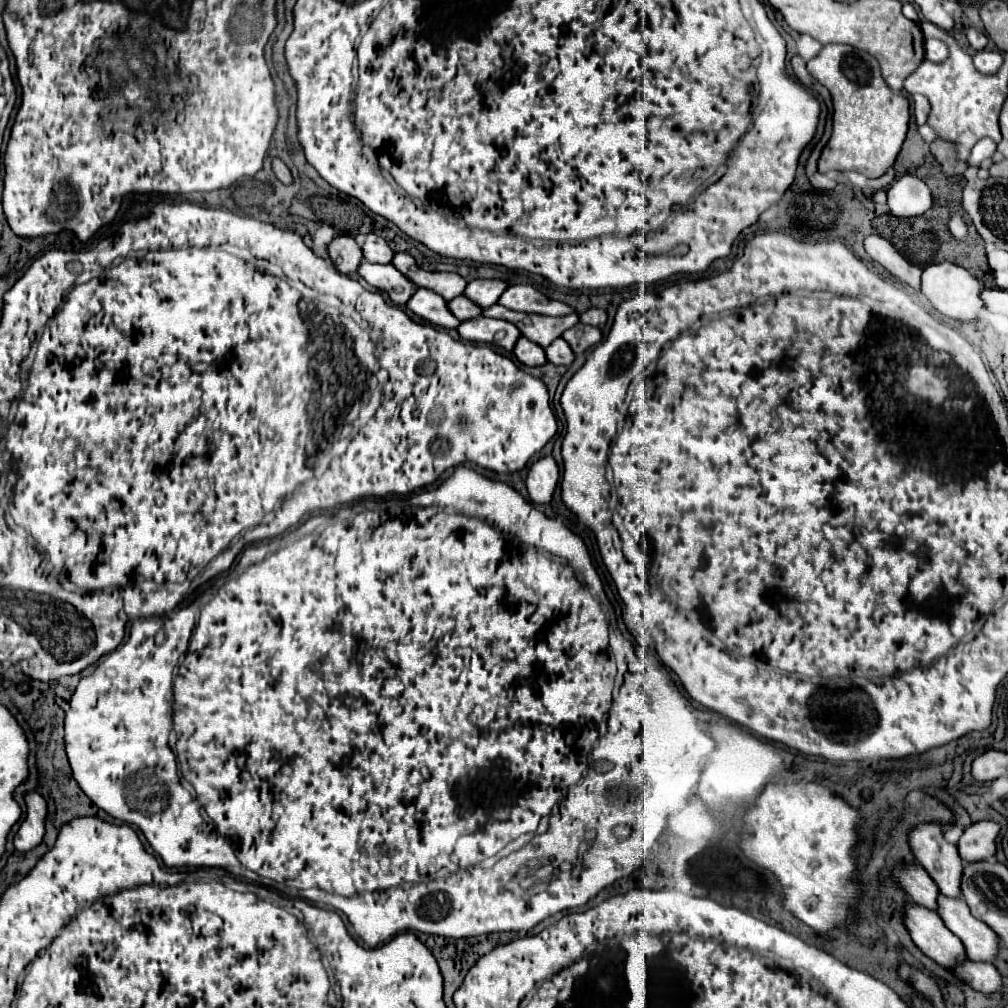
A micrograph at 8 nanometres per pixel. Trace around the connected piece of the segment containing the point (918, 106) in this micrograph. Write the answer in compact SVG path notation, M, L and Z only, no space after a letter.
M920 95L918 99L914 99L914 115L916 115L916 123L918 125L924 125L926 119L928 119L928 113L930 113L930 103L924 95Z

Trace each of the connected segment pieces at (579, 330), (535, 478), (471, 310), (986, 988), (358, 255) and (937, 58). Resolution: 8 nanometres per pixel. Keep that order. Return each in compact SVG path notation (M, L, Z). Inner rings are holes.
M578 323L574 325L572 329L564 331L562 333L562 339L566 339L566 343L572 347L572 351L576 355L584 353L586 349L594 347L596 343L602 341L602 331L598 327L590 327L590 325L584 325L584 323Z
M550 455L538 459L530 467L528 477L526 477L526 489L528 489L530 501L538 503L538 505L550 503L552 493L554 493L556 483L558 483L558 477L560 477L558 475L558 465Z
M464 295L448 301L448 309L450 309L450 313L452 313L454 317L458 317L460 321L468 321L468 319L480 317L480 313L482 313L482 309L480 309L478 305L474 305L474 303L472 303L468 297L464 297Z
M966 959L954 967L954 975L980 993L994 993L1002 989L1002 977L992 963L978 963Z
M338 235L328 243L328 255L340 273L354 273L362 261L362 249L350 235Z
M926 39L926 59L940 63L948 57L948 45L938 39Z

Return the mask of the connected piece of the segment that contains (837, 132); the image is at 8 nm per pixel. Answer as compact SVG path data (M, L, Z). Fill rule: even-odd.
M824 45L822 51L808 61L808 71L814 79L818 79L824 87L828 87L834 103L834 131L828 141L828 145L822 151L822 157L818 161L818 171L828 173L832 169L836 171L858 171L866 177L882 177L888 167L894 165L896 155L902 147L902 141L908 133L910 113L908 113L908 99L904 95L896 95L884 81L880 73L878 61L868 55L866 51L854 49L850 45Z

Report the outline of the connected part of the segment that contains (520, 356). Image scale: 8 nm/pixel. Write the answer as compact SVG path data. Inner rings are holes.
M520 337L520 341L516 341L514 345L514 355L520 363L528 365L528 367L536 367L536 365L544 365L546 363L546 355L544 349L532 341L528 341L526 337Z

